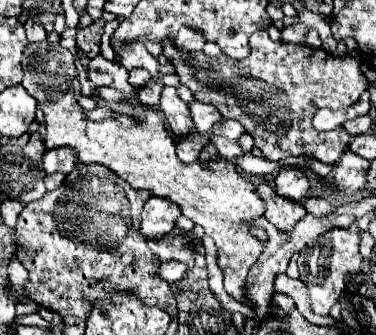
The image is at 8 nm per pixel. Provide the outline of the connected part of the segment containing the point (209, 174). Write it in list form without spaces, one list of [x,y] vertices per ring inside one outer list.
[[[48,40],[28,44],[24,50],[22,86],[40,102],[44,112],[44,148],[72,148],[84,164],[104,164],[132,188],[150,190],[154,196],[170,198],[180,204],[182,214],[194,224],[200,224],[204,232],[214,238],[218,246],[218,266],[224,270],[226,292],[246,304],[246,276],[264,250],[264,242],[250,234],[256,226],[254,218],[260,218],[266,212],[262,198],[256,194],[256,186],[240,176],[236,164],[228,164],[226,160],[196,160],[196,164],[180,164],[174,140],[156,108],[142,106],[142,112],[134,112],[132,118],[140,124],[132,130],[122,128],[114,118],[90,120],[72,90],[74,58],[72,54],[70,58],[64,58],[64,54],[70,52],[60,44],[50,44]]]

